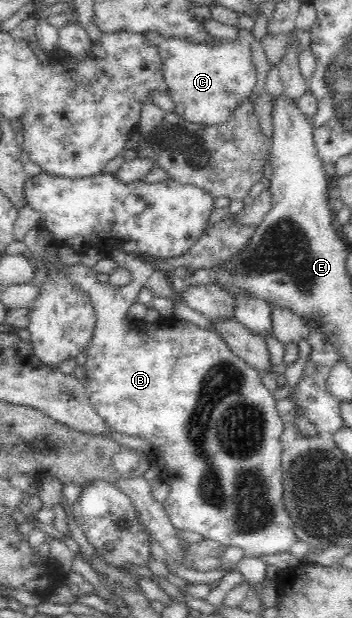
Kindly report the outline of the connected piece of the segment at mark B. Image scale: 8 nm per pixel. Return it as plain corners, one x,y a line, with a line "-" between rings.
120,248
113,249
107,258
118,262
119,267
129,269
132,273
132,280
128,286
117,287
112,286
109,282
101,283
98,281
98,272
84,266
82,263
69,265
67,268
69,279
77,288
81,288
84,292
89,294
96,313
96,324
94,324
92,330
92,338
90,338
90,342
88,342
88,346
85,348
87,358
83,364
85,371
83,384
91,406
95,408
95,412
107,423
109,429
112,431
150,442
154,450
158,450
160,458
162,458
164,464
166,464
166,468
162,468
162,472
160,472
162,480
176,480
176,482
182,483
168,484
168,486
170,486
170,494
168,494
168,498
162,502
162,508
166,511
170,523
178,530
192,530
192,532
197,532
204,539
214,540
226,547
231,545
239,547
244,550
245,557
258,557
282,552
289,553
291,547
297,542
297,539
296,535
294,535
294,527
290,525
292,521
290,521
290,517
288,517
288,512
284,511
284,503
282,503
282,446
280,438
286,425
282,423
281,417
276,411
276,401
272,397
272,393
262,385
258,371
246,361
232,354
232,351
228,349
228,345
224,344
224,339
222,339
216,331
200,328
191,322
176,318
164,319
164,326
156,326
156,323
144,323
144,326
128,324
128,320
126,320
128,314
126,314
126,312
128,312
132,300
136,298
138,290
140,290
140,288
146,284
148,278
152,276
154,269
150,263
132,257
126,254
124,250
120,250

